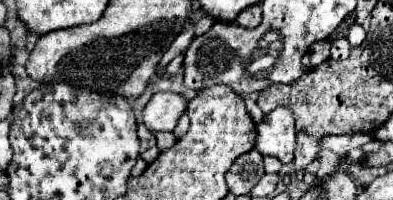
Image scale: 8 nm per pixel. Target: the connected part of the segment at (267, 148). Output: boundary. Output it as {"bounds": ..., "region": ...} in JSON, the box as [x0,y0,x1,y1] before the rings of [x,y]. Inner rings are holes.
{"bounds":[255,108,295,164],"region":[[[275,108],[257,126],[255,148],[263,156],[275,156],[283,164],[293,160],[295,150],[295,118],[289,108]]]}

